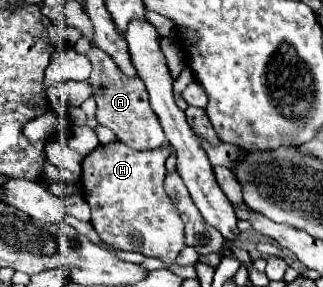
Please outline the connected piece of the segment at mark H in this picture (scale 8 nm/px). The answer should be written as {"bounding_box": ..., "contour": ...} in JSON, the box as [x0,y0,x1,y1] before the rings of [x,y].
{"bounding_box":[81,141,185,267],"contour":[[[119,141],[99,145],[83,159],[81,175],[85,201],[89,197],[91,223],[99,239],[117,251],[135,251],[145,257],[157,257],[167,267],[175,263],[175,257],[185,247],[183,221],[163,191],[165,161],[169,155],[171,145],[167,141],[159,149],[143,153],[137,153]]]}

